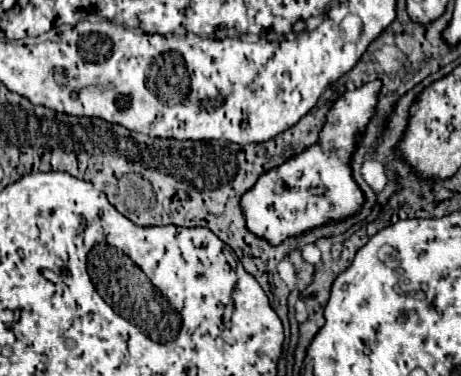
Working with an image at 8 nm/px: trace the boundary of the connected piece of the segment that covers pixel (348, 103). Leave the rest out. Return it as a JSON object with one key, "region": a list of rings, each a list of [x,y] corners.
{"region":[[[372,80],[360,88],[342,92],[326,112],[318,142],[260,174],[256,184],[244,192],[240,208],[246,228],[254,236],[266,240],[270,246],[278,246],[286,238],[298,238],[328,222],[344,222],[362,210],[366,196],[352,178],[352,154],[358,150],[358,140],[376,114],[380,90],[382,80]]]}

